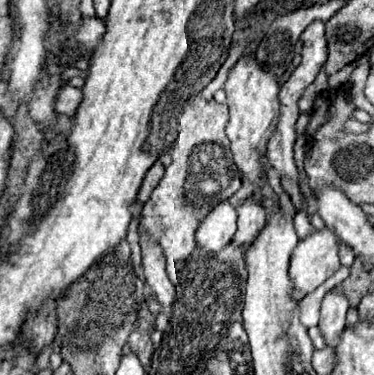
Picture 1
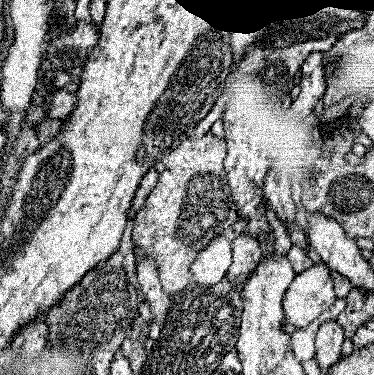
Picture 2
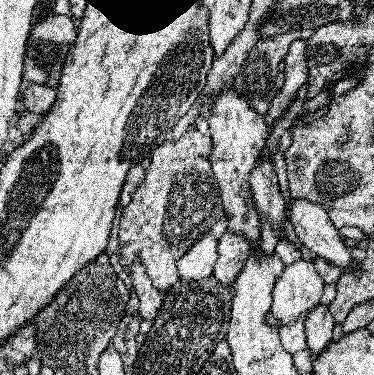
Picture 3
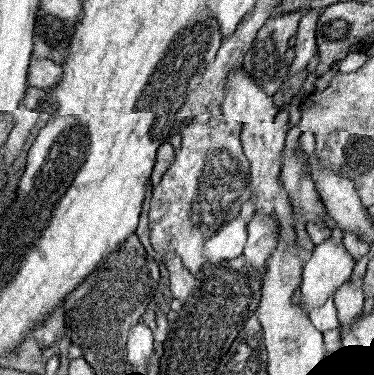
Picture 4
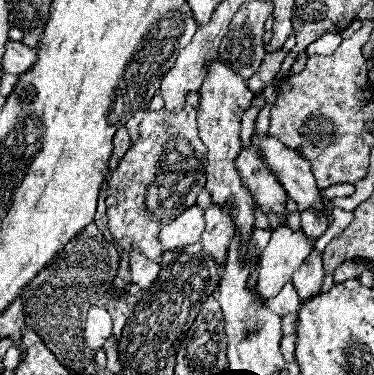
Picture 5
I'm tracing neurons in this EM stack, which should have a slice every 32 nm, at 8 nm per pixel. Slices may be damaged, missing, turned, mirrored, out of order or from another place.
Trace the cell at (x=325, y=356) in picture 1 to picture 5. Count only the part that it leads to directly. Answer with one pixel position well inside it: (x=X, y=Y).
(x=289, y=344)

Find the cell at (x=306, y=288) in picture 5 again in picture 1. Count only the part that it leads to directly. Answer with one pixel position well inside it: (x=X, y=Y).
(x=334, y=309)

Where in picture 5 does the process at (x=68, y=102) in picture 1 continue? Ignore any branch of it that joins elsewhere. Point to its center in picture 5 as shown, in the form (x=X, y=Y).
(x=18, y=59)

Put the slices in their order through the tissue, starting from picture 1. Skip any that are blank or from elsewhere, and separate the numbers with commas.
1, 2, 3, 4, 5

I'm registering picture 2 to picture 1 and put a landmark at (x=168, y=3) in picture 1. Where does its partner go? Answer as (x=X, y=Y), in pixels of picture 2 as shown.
(x=164, y=10)

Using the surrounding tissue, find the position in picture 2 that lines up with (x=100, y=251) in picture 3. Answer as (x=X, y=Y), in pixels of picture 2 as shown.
(x=112, y=255)

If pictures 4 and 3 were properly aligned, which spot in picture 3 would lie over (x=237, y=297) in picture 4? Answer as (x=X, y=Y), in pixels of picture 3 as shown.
(x=207, y=318)

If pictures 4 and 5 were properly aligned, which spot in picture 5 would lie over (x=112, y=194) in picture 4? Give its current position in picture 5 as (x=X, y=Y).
(x=69, y=180)

